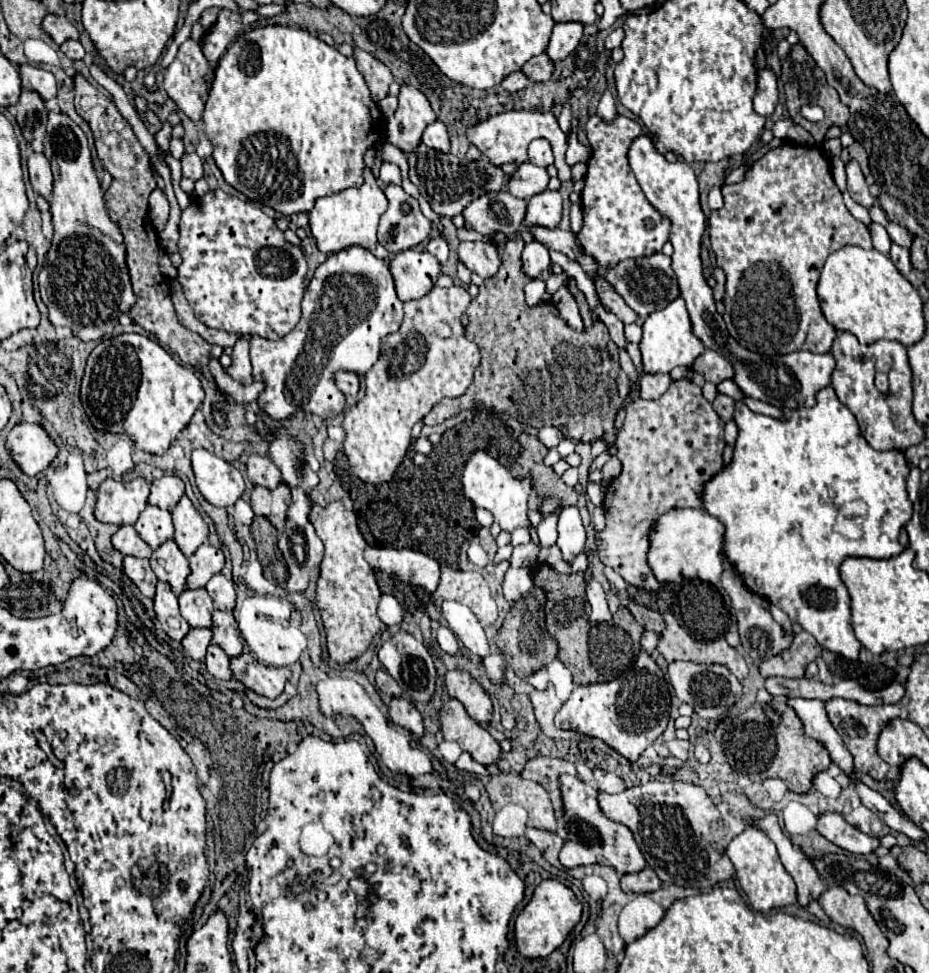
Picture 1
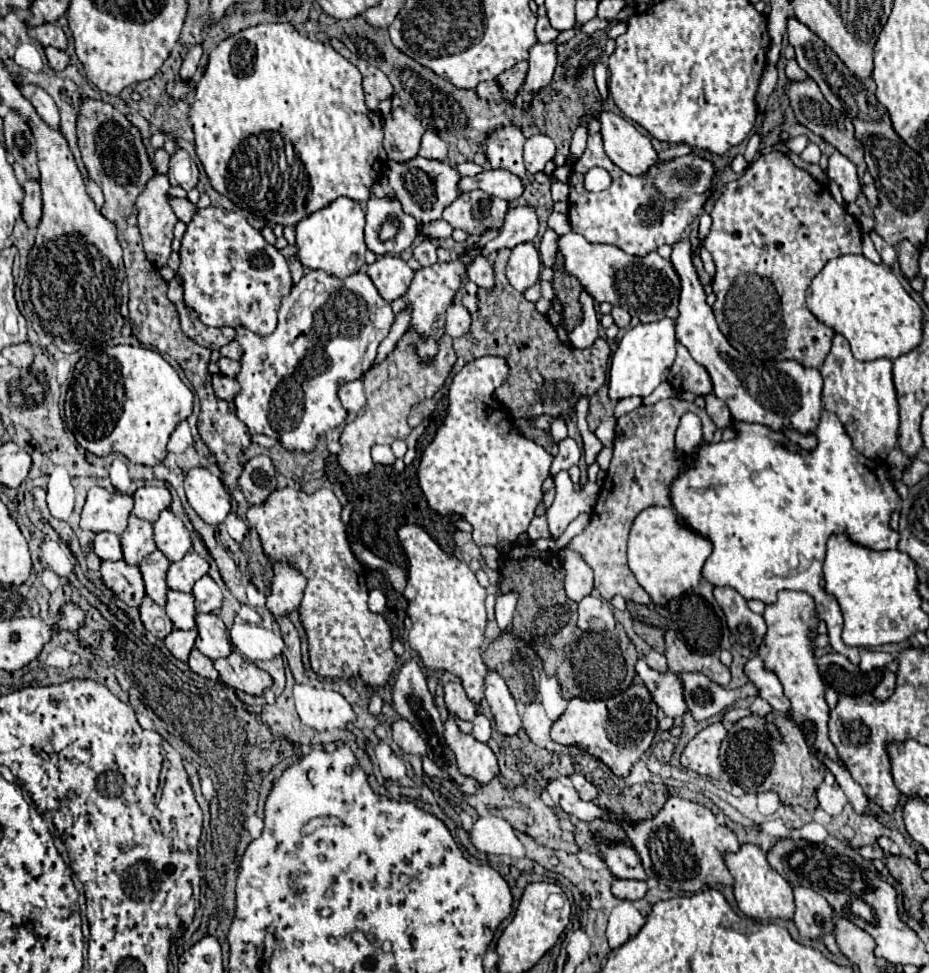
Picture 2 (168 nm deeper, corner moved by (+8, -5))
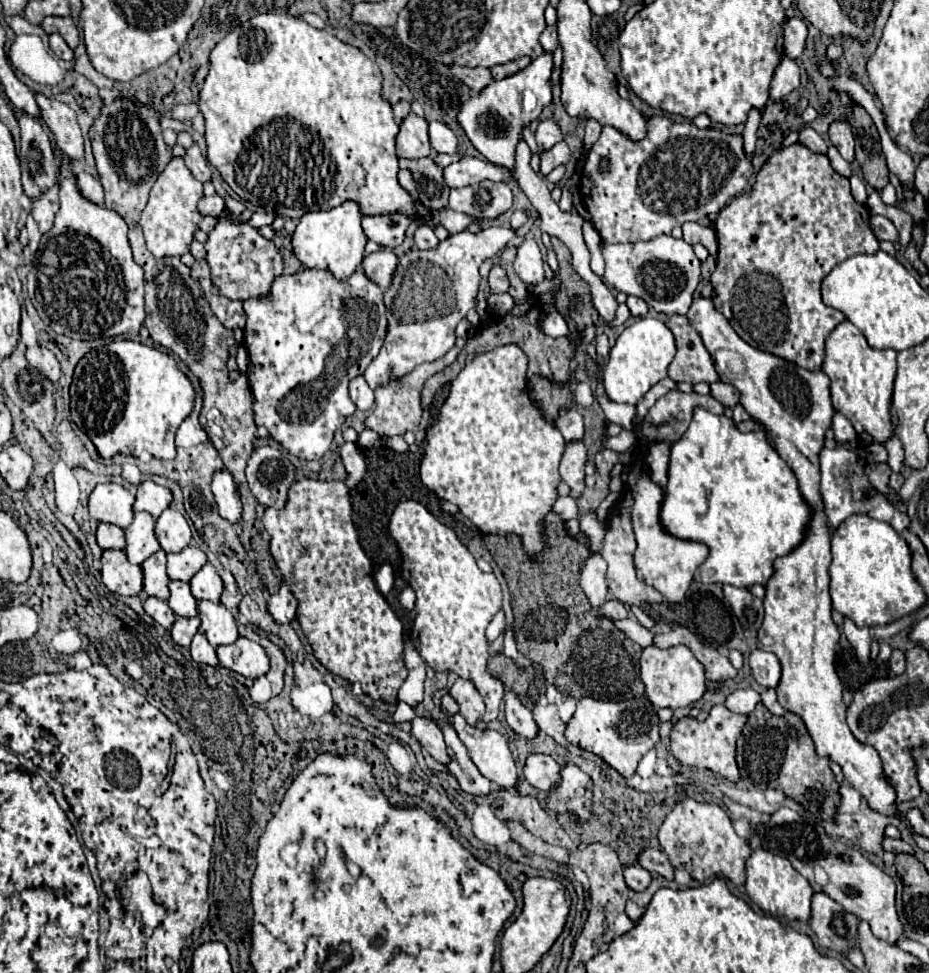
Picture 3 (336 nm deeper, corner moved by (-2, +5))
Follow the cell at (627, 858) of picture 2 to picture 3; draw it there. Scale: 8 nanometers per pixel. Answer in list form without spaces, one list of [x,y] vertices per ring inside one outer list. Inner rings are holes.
[[[644,850],[638,856],[638,864],[648,872],[656,872],[666,880],[674,880],[674,866],[668,862],[668,856],[662,850]]]

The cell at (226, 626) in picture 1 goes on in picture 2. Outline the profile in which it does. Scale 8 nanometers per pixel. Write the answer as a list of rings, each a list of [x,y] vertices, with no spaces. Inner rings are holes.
[[[198,614],[196,624],[198,624],[196,648],[202,654],[206,654],[210,660],[218,660],[226,658],[232,652],[226,626],[216,614]]]

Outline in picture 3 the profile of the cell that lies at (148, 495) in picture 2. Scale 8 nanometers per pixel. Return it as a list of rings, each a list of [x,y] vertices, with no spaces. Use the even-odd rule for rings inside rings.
[[[146,480],[146,482],[140,482],[136,488],[134,510],[144,510],[154,518],[158,518],[168,508],[170,502],[172,502],[172,492],[168,488],[158,486],[152,480]]]

